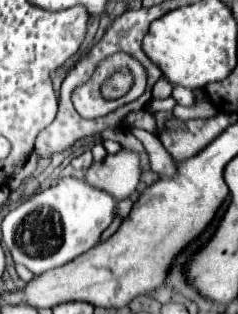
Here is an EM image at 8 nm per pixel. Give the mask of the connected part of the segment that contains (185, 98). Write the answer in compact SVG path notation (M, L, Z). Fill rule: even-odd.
M175 86L173 90L173 98L177 104L183 104L183 106L191 106L195 104L195 92L185 88L185 86Z

